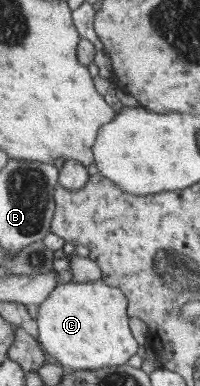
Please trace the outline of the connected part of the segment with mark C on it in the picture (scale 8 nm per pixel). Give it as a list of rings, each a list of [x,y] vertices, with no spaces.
[[[103,278],[85,282],[69,282],[60,284],[39,305],[36,324],[38,325],[38,340],[44,352],[68,370],[97,370],[105,366],[121,366],[126,364],[131,356],[139,352],[139,342],[133,338],[129,328],[129,300],[120,288],[106,283]]]

